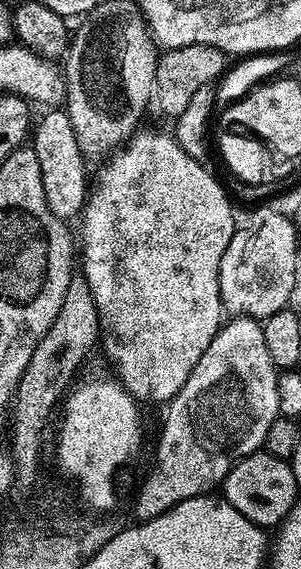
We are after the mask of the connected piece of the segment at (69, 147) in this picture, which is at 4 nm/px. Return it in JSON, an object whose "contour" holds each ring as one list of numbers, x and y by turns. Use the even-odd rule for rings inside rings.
{"contour":[[50,110,42,121,37,121,32,132,32,146,40,158,40,174,44,178,44,194,52,214,61,220,70,222,81,213,86,205,88,180,86,184,87,157,83,156,72,130,72,122,64,110],[38,128,38,129,37,129],[34,136,34,140,33,140]]}

